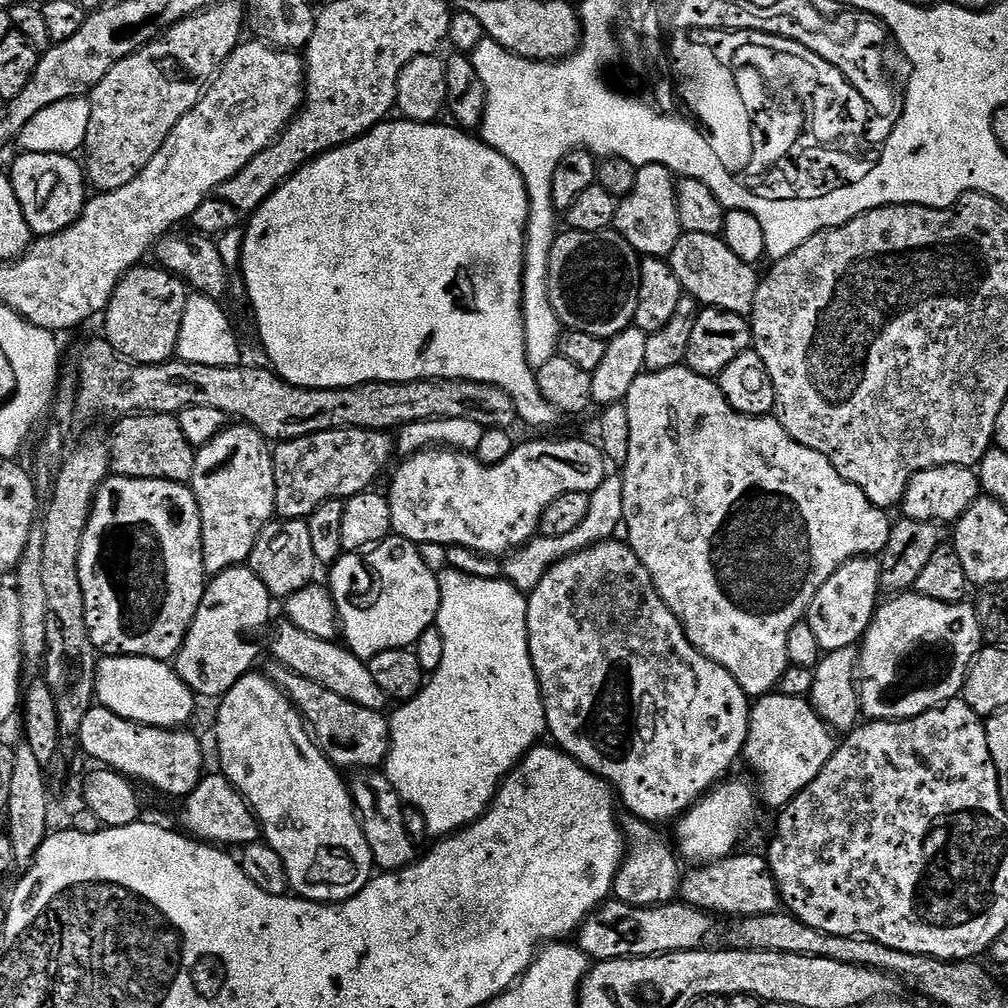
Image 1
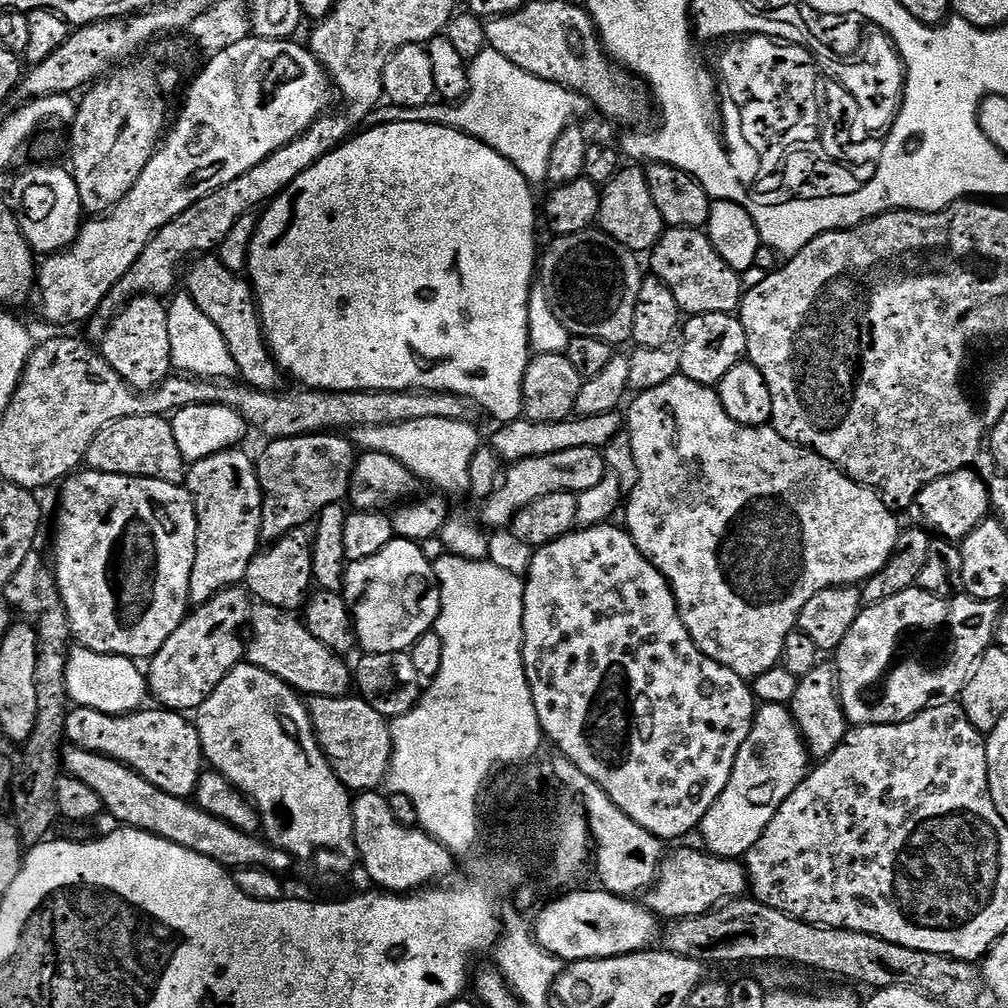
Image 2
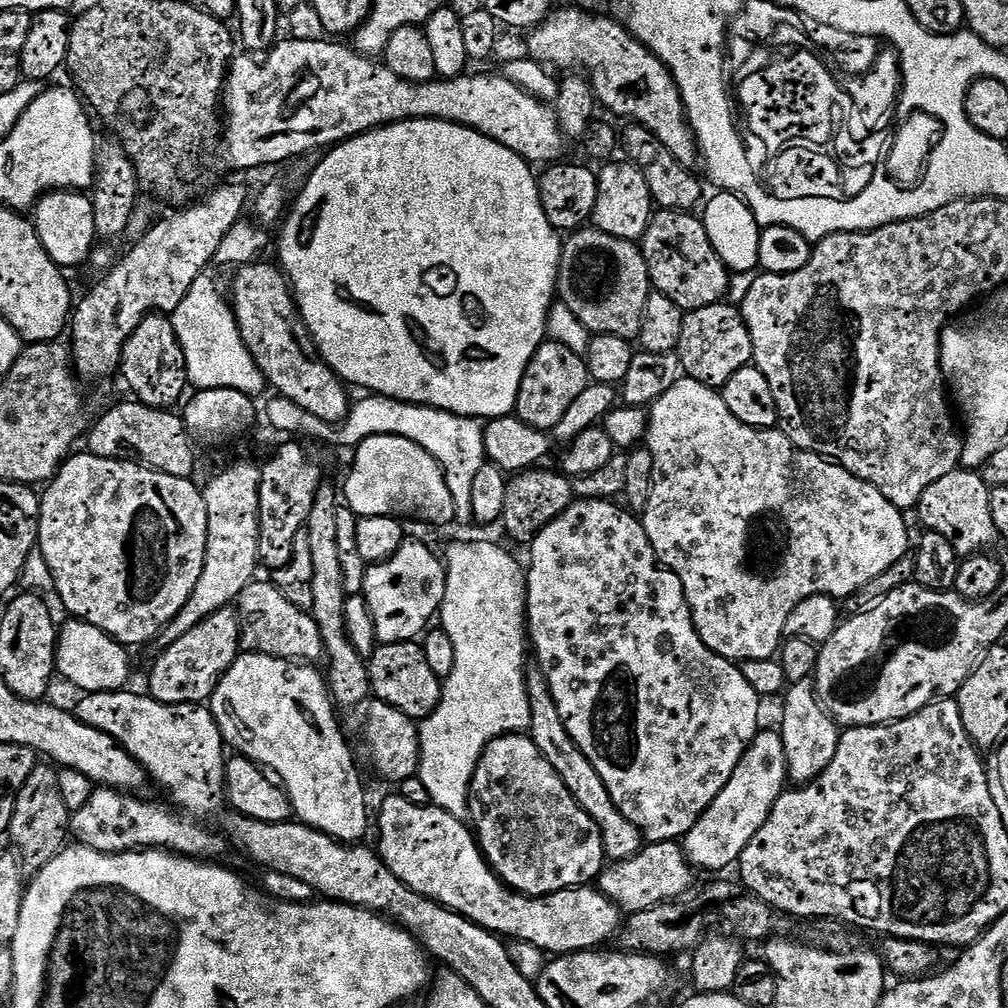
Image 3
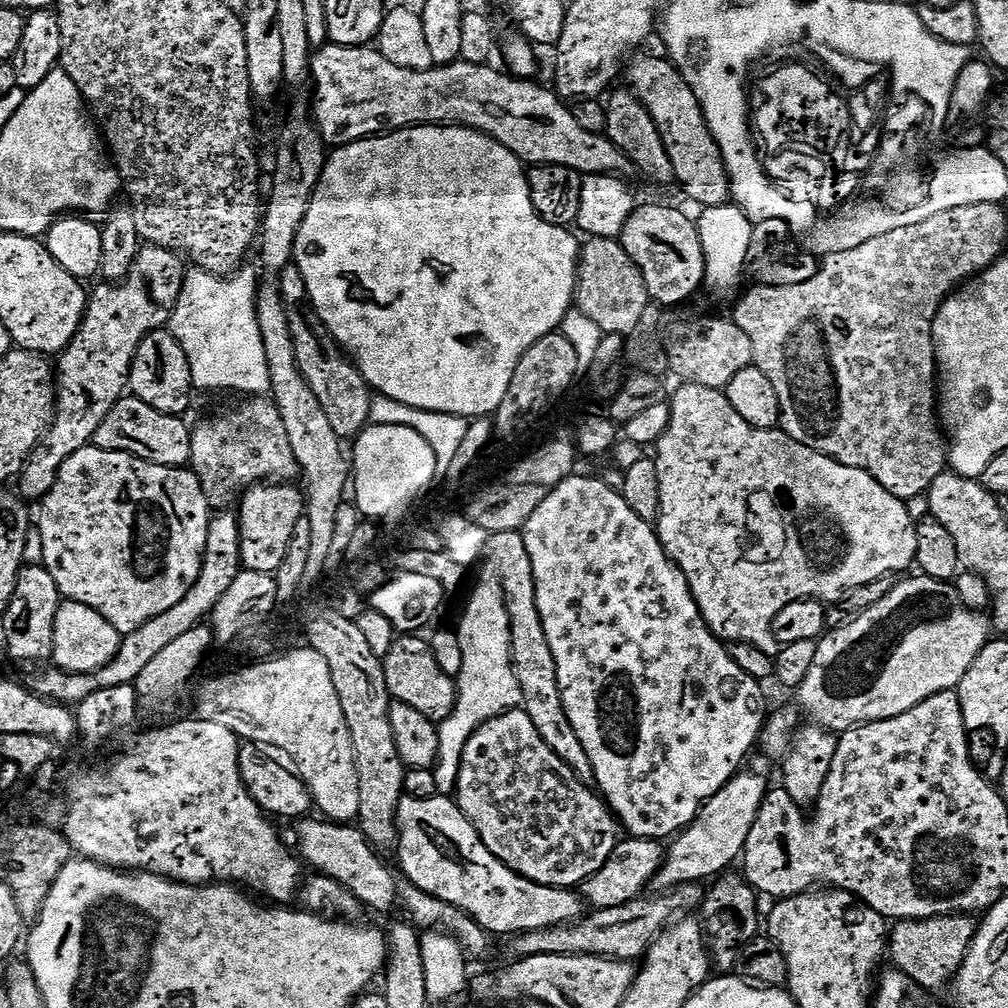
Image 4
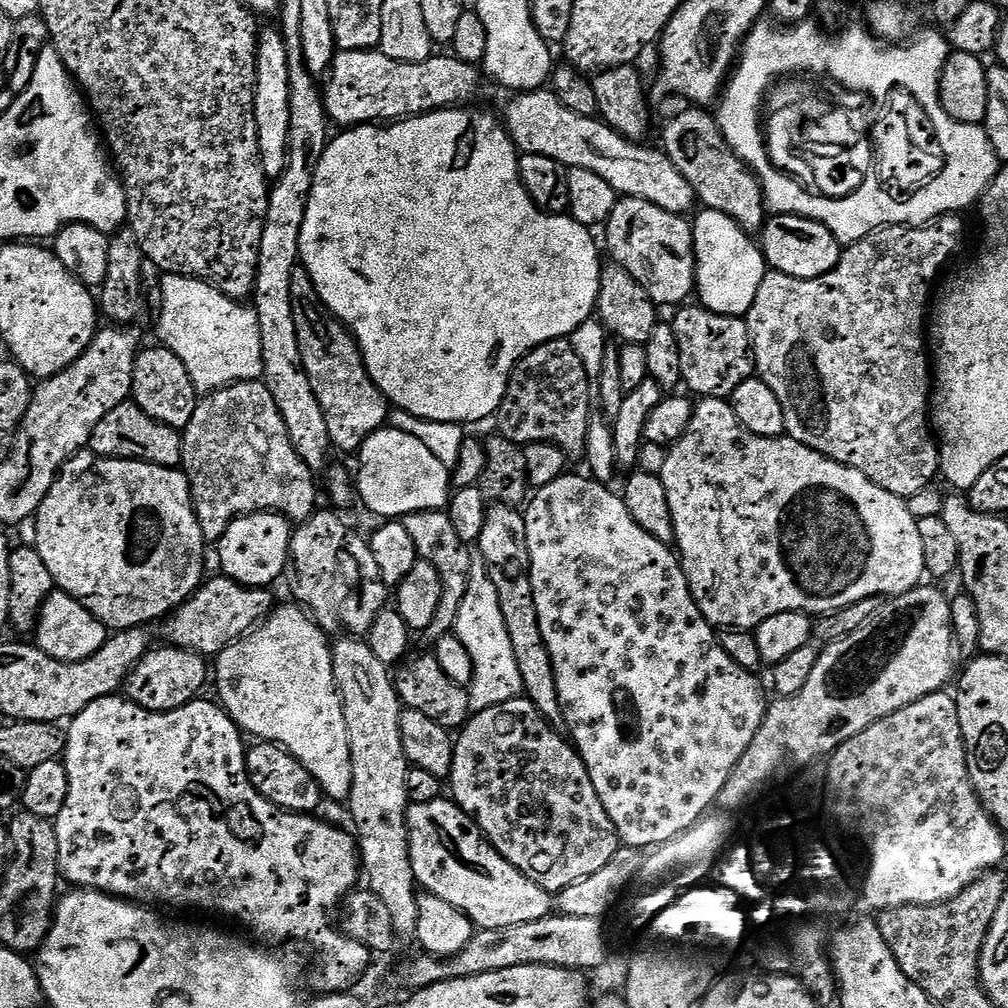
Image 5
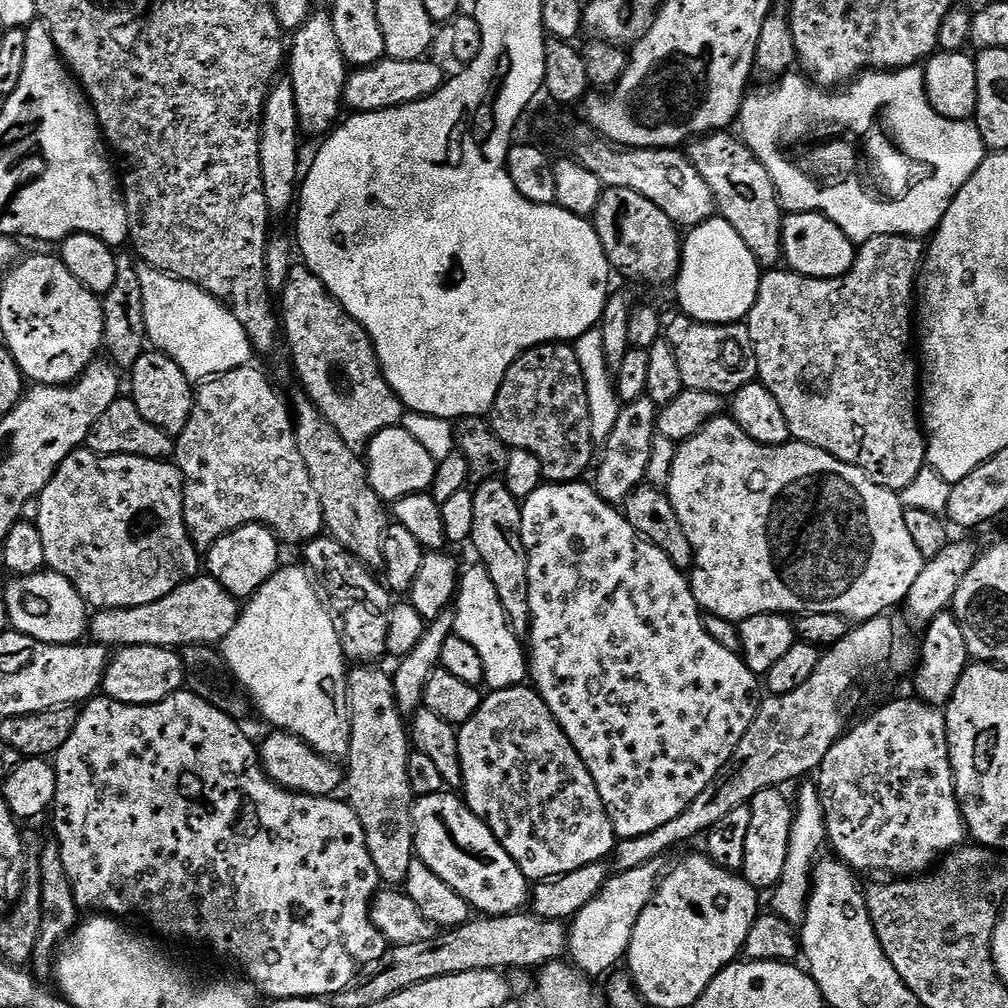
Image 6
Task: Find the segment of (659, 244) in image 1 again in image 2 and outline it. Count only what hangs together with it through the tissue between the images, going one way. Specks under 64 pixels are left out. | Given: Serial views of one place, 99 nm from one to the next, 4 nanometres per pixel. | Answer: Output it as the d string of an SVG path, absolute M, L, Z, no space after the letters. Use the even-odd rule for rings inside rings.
M621 167L616 177L603 185L600 193L600 219L599 227L612 236L622 246L626 246L634 253L651 253L652 247L660 241L660 235L666 231L666 225L658 206L654 202L654 194L648 185L648 173L643 167Z

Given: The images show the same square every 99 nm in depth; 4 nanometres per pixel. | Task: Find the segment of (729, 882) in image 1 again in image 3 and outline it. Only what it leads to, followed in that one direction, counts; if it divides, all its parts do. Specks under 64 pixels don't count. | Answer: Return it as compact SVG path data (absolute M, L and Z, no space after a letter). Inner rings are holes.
M653 840L645 843L638 854L609 863L598 877L598 891L613 900L621 913L641 912L687 897L693 891L692 872L694 865L677 841Z

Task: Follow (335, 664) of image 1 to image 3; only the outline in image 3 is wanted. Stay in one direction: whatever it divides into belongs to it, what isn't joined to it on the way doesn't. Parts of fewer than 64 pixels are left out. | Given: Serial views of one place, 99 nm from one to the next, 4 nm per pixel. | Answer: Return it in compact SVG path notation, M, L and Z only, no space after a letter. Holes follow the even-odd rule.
M275 583L248 584L234 601L234 611L240 618L240 634L244 652L261 652L280 660L316 662L324 656L322 634L314 622L311 611L294 606L276 589Z

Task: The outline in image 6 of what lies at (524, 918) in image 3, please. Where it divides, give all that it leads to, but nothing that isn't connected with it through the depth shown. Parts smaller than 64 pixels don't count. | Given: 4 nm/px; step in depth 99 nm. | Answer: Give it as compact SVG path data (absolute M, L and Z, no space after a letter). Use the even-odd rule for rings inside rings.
M445 790L438 794L421 796L412 805L412 825L416 835L416 856L446 882L460 897L467 902L477 913L485 917L510 916L525 907L530 900L530 881L522 874L522 870L506 854L504 847L494 838L494 834L488 827L469 810L459 795Z

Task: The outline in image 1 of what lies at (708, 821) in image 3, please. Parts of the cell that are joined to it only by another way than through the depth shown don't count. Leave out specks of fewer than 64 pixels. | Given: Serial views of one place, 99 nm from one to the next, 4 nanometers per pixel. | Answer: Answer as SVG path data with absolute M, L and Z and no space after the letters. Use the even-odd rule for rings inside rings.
M779 690L773 691L771 694L759 697L751 705L748 714L748 737L744 743L744 750L742 753L743 759L746 761L748 759L748 764L753 768L754 771L760 775L760 788L758 784L758 796L761 801L764 800L769 804L770 807L776 808L775 810L783 809L785 804L789 804L793 798L795 798L801 790L808 788L810 782L814 782L814 778L818 778L818 774L822 774L822 766L826 766L826 762L830 762L830 758L836 752L838 747L837 737L834 735L831 728L829 728L828 723L820 715L815 712L812 708L811 703L803 696L784 696L779 692Z

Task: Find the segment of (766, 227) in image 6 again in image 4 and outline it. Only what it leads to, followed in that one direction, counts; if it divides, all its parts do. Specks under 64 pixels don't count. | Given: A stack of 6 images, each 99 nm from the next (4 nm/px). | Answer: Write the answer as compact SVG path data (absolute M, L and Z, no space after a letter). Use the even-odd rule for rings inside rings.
M663 55L639 56L635 57L637 60L632 65L627 65L627 87L639 98L640 104L646 106L650 118L654 118L654 126L658 126L662 134L666 154L670 154L670 162L674 162L676 184L684 187L685 194L697 200L700 206L729 203L732 182L724 169L722 150L704 121L702 106L683 71Z

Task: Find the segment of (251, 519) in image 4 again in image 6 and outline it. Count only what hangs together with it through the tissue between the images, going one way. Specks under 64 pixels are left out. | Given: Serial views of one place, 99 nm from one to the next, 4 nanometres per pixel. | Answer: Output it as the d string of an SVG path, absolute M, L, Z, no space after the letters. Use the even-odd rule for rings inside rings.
M244 524L238 530L218 538L206 550L206 572L215 578L231 596L251 598L268 579L282 567L281 541L264 524Z

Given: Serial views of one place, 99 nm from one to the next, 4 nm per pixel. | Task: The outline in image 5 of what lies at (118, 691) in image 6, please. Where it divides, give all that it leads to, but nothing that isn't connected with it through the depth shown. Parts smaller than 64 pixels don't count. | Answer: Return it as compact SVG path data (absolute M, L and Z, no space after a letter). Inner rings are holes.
M171 646L153 647L142 659L133 666L126 681L126 695L138 706L151 712L169 712L181 708L191 700L197 699L204 688L204 683L209 683L210 668L206 665L205 657L199 652L191 652L185 648Z

